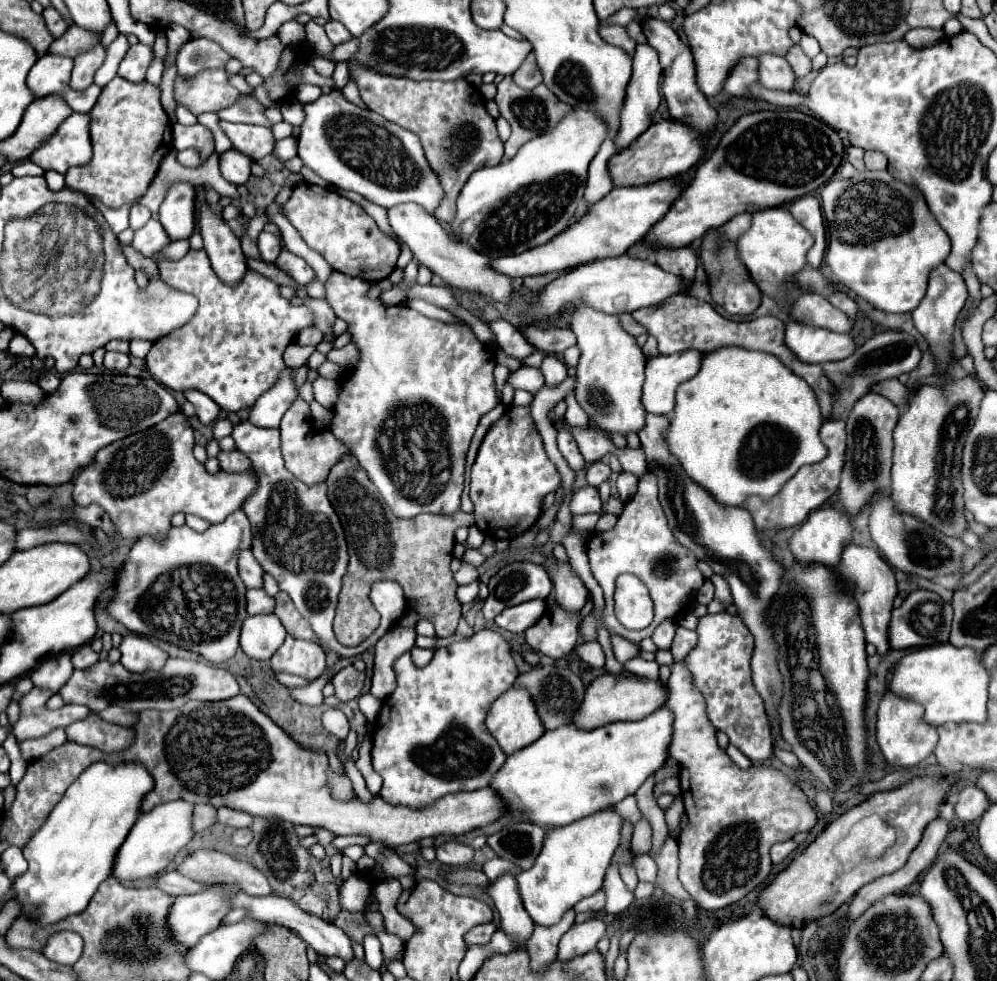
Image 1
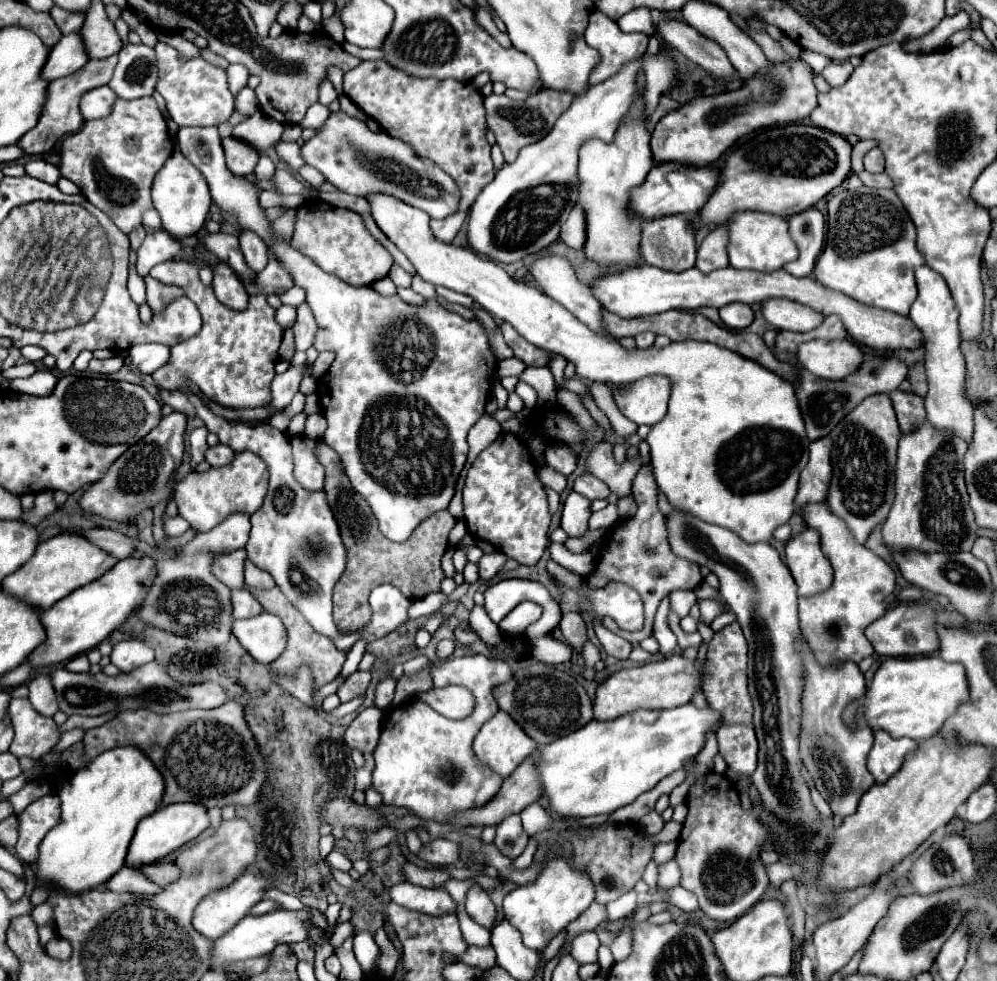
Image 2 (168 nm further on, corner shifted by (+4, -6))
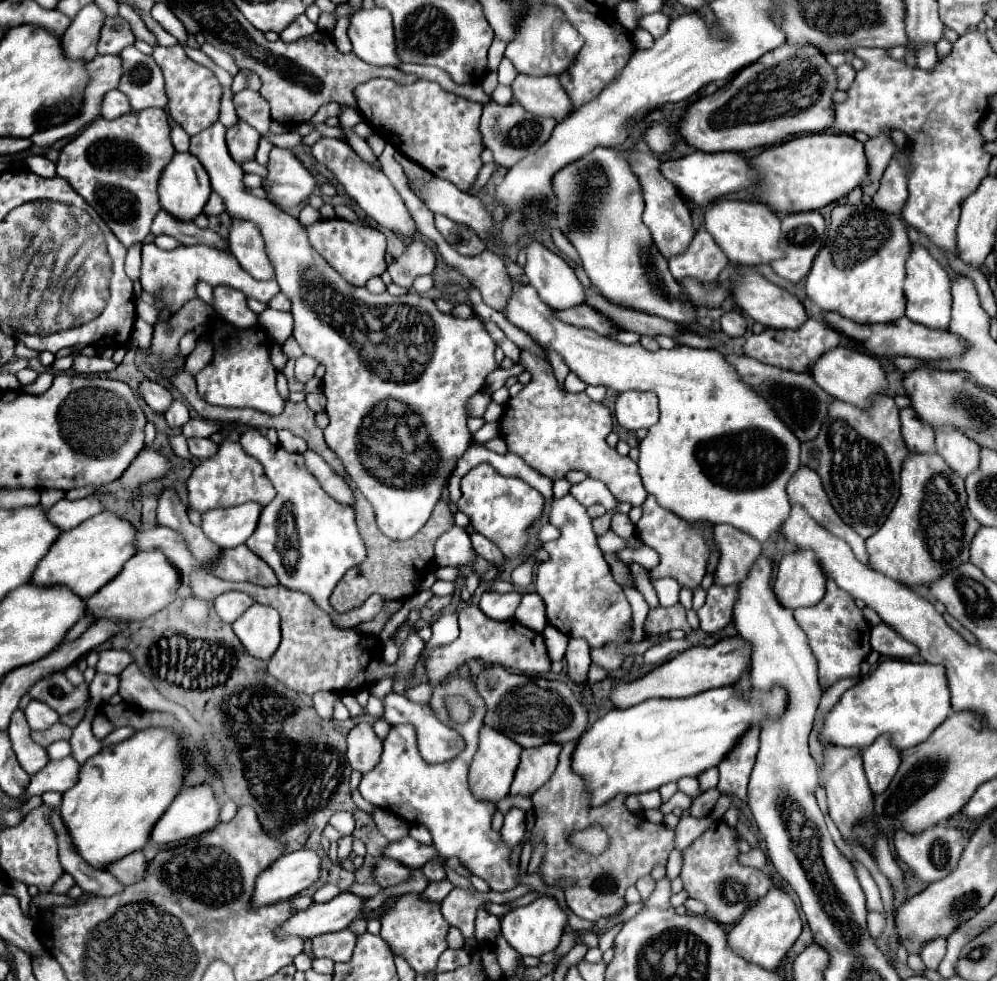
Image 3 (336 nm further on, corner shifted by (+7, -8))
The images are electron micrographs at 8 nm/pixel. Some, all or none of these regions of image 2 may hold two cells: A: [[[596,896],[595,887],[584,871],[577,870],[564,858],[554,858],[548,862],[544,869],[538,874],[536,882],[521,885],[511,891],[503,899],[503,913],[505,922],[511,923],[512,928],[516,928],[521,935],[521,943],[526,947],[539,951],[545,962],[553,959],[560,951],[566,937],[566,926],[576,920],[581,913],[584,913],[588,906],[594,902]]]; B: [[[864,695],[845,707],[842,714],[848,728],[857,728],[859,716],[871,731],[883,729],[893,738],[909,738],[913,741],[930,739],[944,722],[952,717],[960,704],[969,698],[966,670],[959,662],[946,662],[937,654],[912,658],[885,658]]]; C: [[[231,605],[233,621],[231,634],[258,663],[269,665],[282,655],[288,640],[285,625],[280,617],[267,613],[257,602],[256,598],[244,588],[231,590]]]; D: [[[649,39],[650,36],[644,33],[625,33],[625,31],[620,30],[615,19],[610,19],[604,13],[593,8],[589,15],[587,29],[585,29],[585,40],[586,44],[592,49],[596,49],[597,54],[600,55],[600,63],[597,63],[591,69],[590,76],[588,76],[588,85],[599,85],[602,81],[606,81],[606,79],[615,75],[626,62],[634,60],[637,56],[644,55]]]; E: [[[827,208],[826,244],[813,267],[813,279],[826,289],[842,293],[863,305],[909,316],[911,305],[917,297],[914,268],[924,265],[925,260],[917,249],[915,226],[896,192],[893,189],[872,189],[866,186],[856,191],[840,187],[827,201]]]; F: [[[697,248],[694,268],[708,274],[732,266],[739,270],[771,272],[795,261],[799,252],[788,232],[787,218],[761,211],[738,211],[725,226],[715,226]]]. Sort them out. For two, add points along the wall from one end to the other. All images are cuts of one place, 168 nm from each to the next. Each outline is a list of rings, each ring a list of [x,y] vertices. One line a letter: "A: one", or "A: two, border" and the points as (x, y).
A: two, border (564, 930), (555, 936), (540, 952)
B: one
C: two, border (262, 609), (253, 616), (235, 620)
D: one
E: one
F: two, border (725, 226), (728, 238), (725, 251), (729, 265)

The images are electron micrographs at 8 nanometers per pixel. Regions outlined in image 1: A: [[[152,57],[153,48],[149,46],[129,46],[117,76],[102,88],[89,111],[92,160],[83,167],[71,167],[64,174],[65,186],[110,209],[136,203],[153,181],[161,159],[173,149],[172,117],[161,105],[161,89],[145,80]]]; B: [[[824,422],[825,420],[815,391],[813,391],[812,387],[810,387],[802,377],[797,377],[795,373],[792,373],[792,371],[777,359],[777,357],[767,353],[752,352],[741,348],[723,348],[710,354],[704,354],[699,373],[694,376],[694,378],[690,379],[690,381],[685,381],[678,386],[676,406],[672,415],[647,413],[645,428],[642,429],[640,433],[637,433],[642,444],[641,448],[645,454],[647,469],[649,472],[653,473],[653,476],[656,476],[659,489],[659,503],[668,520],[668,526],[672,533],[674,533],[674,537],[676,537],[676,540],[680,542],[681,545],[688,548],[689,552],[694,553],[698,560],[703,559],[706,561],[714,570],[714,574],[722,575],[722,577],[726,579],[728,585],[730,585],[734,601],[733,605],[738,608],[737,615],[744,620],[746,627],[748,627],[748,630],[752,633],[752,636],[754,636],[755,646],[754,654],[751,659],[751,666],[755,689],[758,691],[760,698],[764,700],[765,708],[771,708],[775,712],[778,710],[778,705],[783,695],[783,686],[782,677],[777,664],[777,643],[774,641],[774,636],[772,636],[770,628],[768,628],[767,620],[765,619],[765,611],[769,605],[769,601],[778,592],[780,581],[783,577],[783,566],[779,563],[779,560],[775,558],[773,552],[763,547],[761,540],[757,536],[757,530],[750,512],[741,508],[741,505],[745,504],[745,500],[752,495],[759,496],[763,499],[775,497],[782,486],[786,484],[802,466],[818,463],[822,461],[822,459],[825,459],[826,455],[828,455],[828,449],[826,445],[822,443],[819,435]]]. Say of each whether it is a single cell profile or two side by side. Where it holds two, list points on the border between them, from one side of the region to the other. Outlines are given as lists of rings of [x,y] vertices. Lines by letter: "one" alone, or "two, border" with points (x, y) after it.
A: two, border (117, 76), (134, 82), (144, 80)
B: two, border (671, 415), (664, 435), (670, 451), (679, 460), (680, 466), (716, 499), (740, 507)

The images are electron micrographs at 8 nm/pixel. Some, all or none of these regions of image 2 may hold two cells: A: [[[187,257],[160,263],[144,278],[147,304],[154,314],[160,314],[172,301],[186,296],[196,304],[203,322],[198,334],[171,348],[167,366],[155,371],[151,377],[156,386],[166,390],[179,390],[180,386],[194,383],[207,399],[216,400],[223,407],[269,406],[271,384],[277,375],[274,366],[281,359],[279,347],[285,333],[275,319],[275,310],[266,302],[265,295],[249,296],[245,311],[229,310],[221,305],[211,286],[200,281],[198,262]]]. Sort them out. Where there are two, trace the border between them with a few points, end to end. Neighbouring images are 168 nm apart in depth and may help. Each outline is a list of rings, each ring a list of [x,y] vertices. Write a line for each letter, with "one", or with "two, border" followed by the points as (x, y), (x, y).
A: two, border (149, 276), (166, 284), (179, 286), (185, 295)

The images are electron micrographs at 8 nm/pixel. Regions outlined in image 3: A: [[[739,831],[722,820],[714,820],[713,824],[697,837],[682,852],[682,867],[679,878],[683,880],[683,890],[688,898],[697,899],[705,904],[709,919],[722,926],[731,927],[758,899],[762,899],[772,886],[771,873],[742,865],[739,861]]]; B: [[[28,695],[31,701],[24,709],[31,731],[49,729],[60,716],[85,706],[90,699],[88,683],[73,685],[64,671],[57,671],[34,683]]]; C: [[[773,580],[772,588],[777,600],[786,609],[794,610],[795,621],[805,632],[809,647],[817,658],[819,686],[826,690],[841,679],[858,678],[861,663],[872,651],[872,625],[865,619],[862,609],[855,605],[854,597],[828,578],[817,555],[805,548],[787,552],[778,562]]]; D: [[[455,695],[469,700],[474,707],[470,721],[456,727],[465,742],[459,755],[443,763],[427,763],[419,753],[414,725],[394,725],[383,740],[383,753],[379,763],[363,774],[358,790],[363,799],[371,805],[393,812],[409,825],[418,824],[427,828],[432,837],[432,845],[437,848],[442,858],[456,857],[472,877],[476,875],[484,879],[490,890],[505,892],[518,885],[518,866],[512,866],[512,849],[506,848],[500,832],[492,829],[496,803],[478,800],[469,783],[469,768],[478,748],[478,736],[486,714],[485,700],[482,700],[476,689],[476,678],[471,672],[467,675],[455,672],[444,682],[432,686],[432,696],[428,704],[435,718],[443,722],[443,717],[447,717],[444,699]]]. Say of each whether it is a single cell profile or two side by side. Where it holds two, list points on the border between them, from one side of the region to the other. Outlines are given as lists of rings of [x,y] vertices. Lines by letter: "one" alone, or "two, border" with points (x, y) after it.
A: one
B: two, border (31, 699), (42, 700), (60, 715)
C: two, border (828, 578), (825, 583), (825, 592), (816, 603), (793, 609)
D: one

